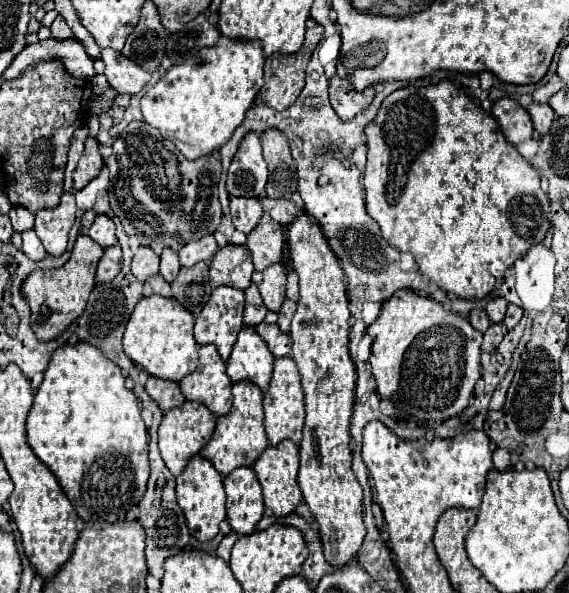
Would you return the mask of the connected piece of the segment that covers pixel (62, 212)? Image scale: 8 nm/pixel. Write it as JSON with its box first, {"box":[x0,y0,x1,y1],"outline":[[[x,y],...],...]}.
{"box":[35,192,77,256],"outline":[[[65,192],[59,206],[37,210],[35,232],[49,254],[61,256],[65,252],[67,236],[75,222],[75,212],[77,212],[77,206],[75,206],[73,192]]]}

